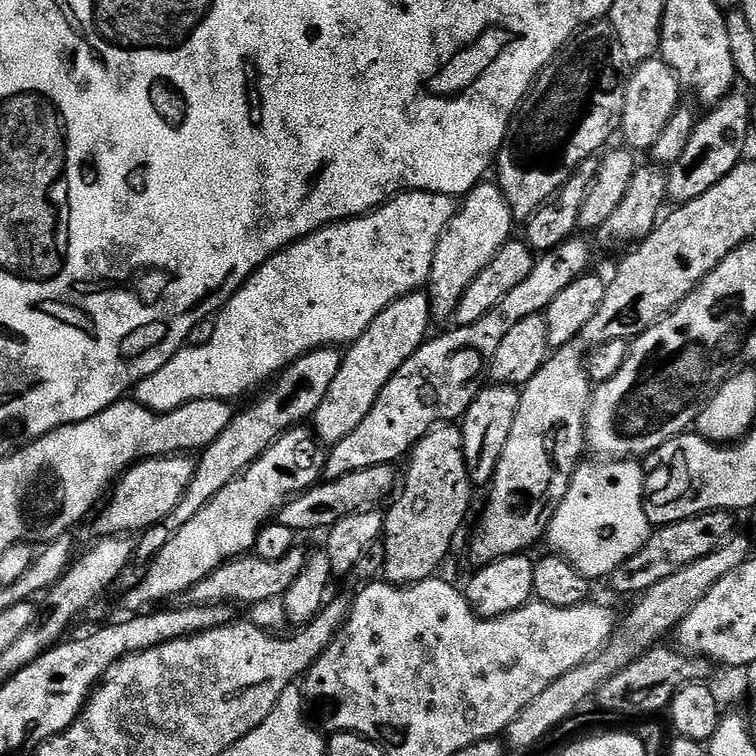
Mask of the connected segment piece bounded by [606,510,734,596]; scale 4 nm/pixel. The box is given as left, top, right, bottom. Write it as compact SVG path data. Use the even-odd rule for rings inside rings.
M731 511L703 512L690 518L682 518L678 522L661 524L653 527L638 551L630 554L622 566L618 566L606 577L606 584L609 584L616 592L628 596L639 594L650 590L654 582L662 582L662 578L668 578L686 566L690 562L696 562L714 549L720 547L729 536L733 535Z

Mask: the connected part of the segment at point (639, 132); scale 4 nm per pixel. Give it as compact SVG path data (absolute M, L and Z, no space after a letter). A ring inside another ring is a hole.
M659 58L641 60L631 69L624 86L624 105L618 125L619 131L624 131L623 143L632 150L650 150L654 141L662 135L666 122L670 122L674 110L682 103L682 89L675 74Z

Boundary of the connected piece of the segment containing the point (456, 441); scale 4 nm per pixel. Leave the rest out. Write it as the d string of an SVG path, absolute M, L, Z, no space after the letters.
M441 423L426 433L413 446L406 463L408 469L402 472L402 483L398 495L391 501L392 509L387 509L382 533L382 576L387 583L397 586L430 580L439 573L436 571L440 563L447 558L472 508L474 491L472 479L466 470L462 434L459 427L451 423Z

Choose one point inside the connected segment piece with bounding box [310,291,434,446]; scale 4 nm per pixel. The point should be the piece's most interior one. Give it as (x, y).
(397, 333)

